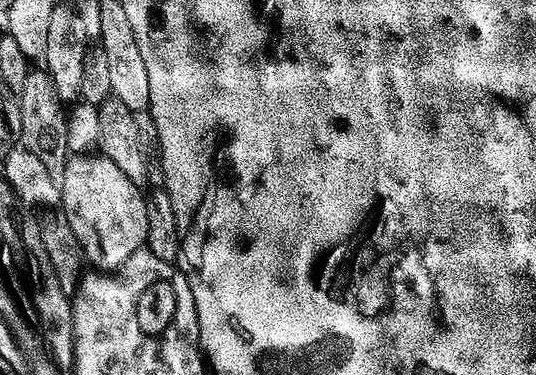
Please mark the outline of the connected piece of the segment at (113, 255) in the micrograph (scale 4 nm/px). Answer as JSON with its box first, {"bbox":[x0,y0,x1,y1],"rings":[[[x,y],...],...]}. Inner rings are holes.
{"bbox":[61,154,147,270],"rings":[[[75,154],[63,165],[61,211],[84,257],[96,269],[115,270],[147,242],[147,206],[140,185],[134,184],[102,154]]]}

